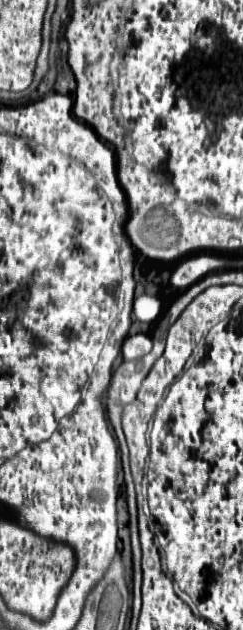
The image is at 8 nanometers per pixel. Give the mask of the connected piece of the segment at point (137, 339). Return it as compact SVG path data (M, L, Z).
M131 335L123 343L123 359L139 359L151 351L151 339L147 335Z

